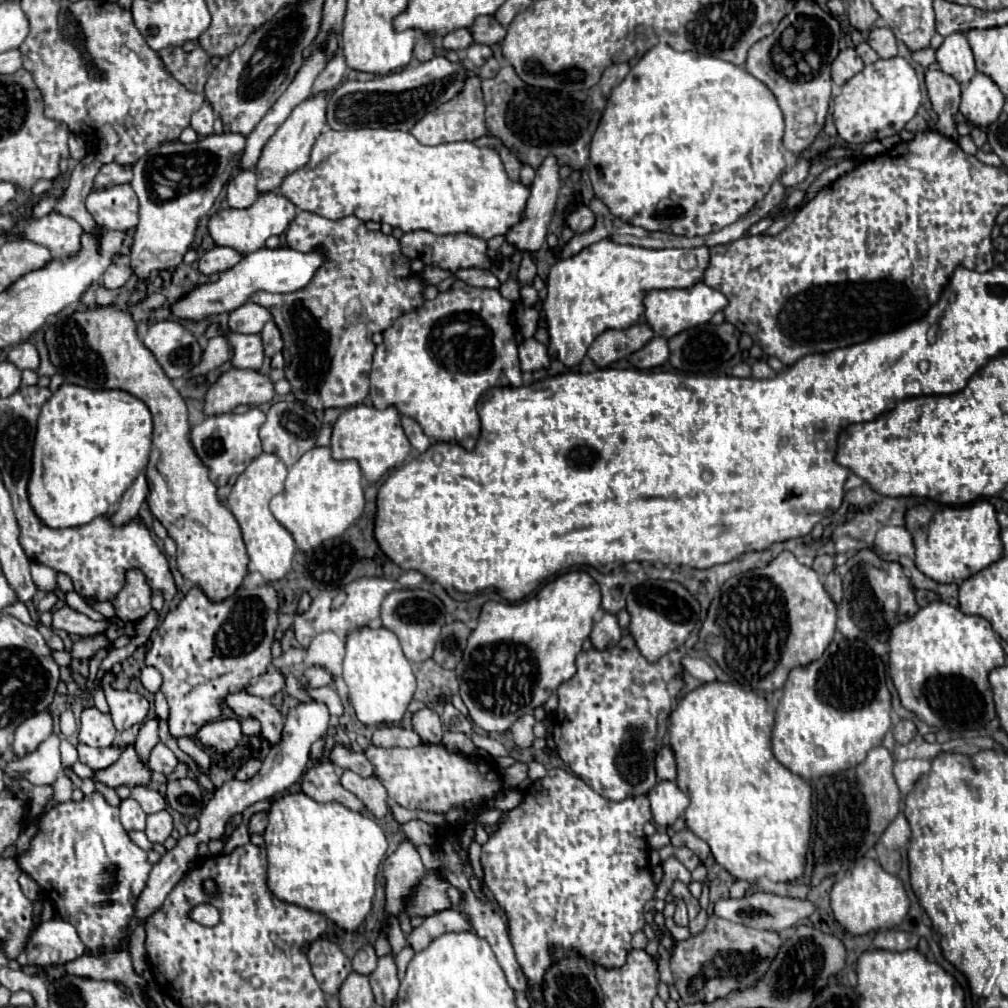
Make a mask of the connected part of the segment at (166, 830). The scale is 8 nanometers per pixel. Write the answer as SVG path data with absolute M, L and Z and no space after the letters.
M161 810L161 812L147 816L145 834L151 842L165 842L171 836L171 830L173 830L173 820L171 820L169 812Z

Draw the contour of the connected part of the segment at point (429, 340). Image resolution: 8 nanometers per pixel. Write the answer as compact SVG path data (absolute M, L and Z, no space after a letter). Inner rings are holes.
M457 280L447 292L441 292L435 300L427 300L421 308L399 316L383 332L383 346L377 346L373 354L369 390L373 406L379 410L393 406L399 414L417 420L431 440L457 442L467 450L473 450L479 438L479 420L475 408L477 400L485 390L509 384L505 376L505 366L509 354L513 354L513 348L517 360L517 342L511 326L511 310L513 304L507 298L503 300L499 290L475 288Z

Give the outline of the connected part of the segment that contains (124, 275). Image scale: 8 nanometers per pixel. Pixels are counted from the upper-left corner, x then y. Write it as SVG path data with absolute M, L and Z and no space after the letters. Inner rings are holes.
M123 246L118 258L103 274L103 288L119 290L129 282L131 276L133 276L133 270L131 270L130 248Z

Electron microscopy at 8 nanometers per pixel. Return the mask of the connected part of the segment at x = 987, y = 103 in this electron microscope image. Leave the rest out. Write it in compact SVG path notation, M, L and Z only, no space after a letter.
M981 72L973 76L969 86L963 90L963 104L961 104L961 114L979 128L987 128L997 120L1001 114L1001 108L1005 106L1005 96L993 84L993 80Z

